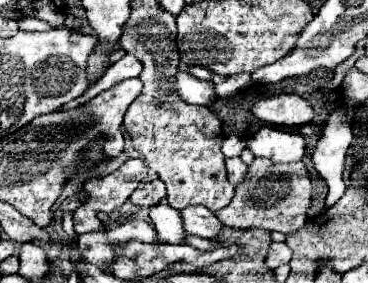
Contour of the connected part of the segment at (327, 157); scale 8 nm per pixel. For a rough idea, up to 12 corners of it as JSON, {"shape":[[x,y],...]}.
{"shape":[[334,109],[314,151],[328,183],[326,209],[346,191],[342,173],[352,123]]}

